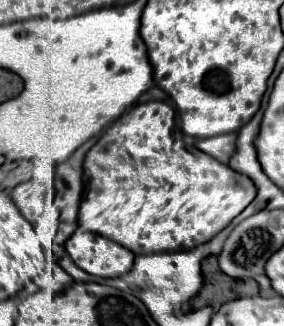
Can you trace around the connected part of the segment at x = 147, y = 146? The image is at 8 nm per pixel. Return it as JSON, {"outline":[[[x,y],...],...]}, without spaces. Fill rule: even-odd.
{"outline":[[[149,101],[149,103],[141,103],[135,105],[129,113],[123,113],[111,127],[107,127],[99,141],[89,149],[85,163],[83,163],[83,185],[85,185],[85,197],[81,201],[79,207],[79,227],[83,231],[89,233],[99,233],[127,249],[131,249],[135,255],[139,253],[159,253],[159,251],[183,251],[183,249],[193,249],[201,243],[207,243],[211,237],[215,237],[221,229],[225,229],[257,195],[257,189],[253,185],[253,181],[247,175],[241,175],[237,171],[233,171],[229,165],[219,163],[217,159],[213,159],[211,155],[203,153],[201,149],[197,149],[195,145],[187,145],[181,137],[181,131],[175,125],[175,111],[171,105],[163,103],[163,101]]]}

